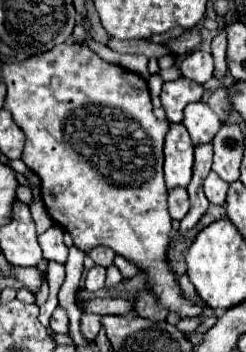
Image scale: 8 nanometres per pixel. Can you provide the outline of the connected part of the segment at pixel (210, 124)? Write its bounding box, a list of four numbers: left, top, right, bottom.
[183,102,221,146]

